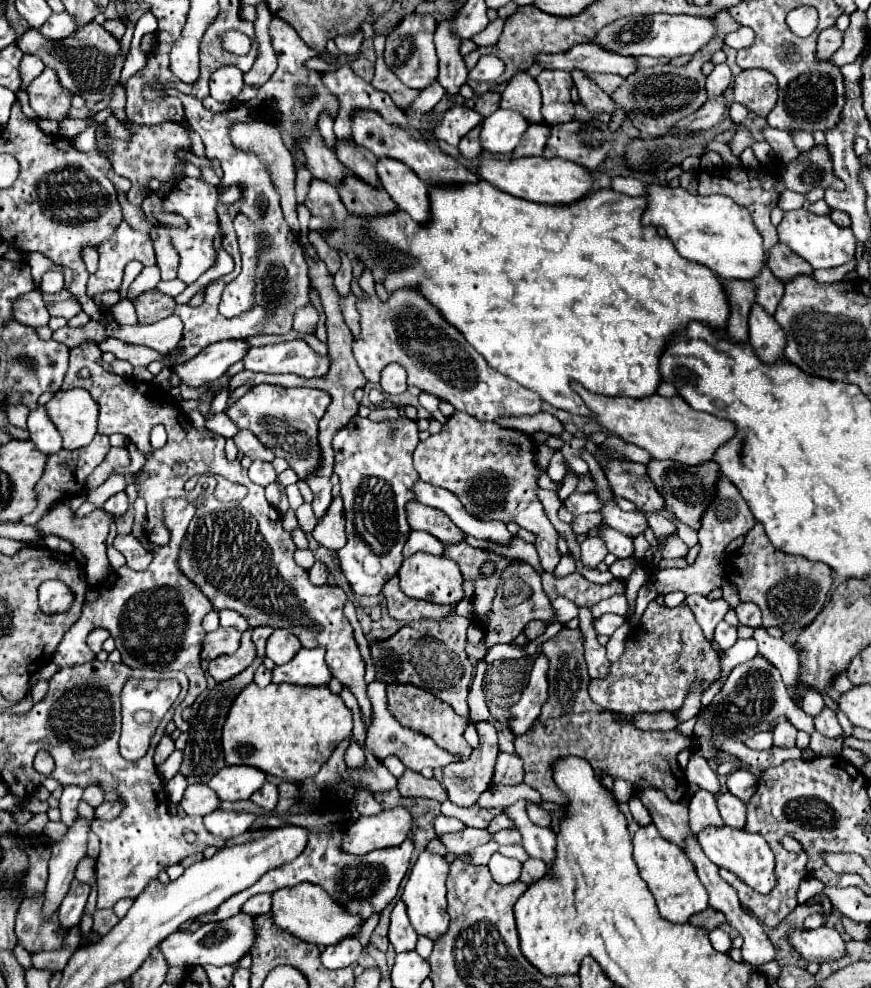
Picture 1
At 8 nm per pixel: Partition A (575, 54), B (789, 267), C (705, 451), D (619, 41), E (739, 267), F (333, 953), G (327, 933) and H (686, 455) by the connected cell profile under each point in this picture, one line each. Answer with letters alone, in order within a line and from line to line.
A
B
C H
D
E
F
G

